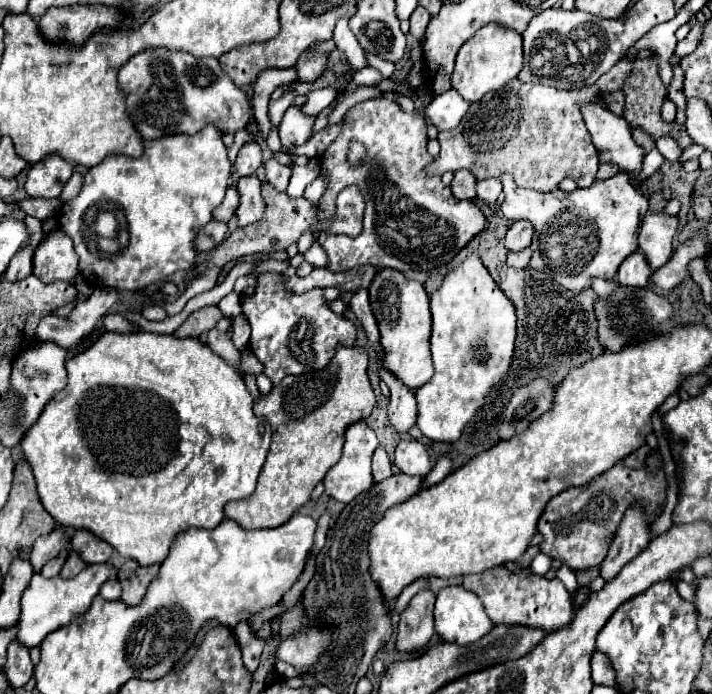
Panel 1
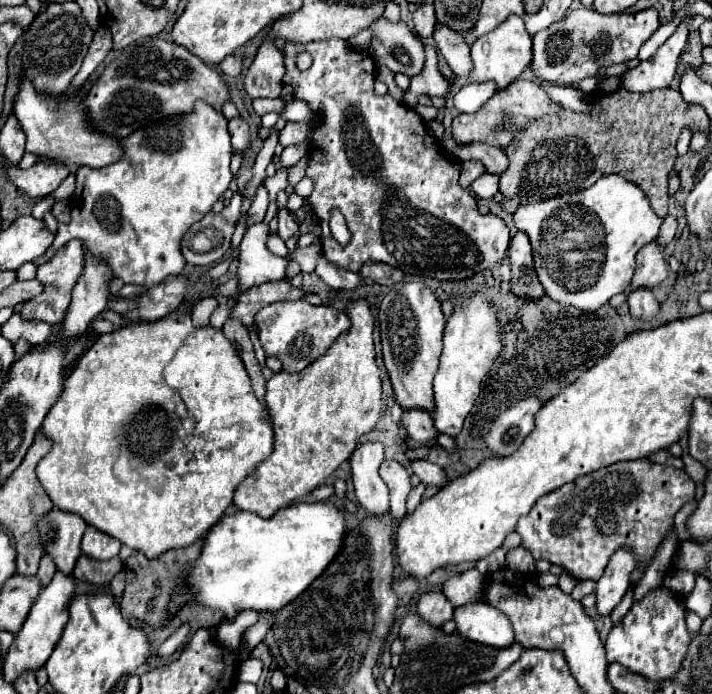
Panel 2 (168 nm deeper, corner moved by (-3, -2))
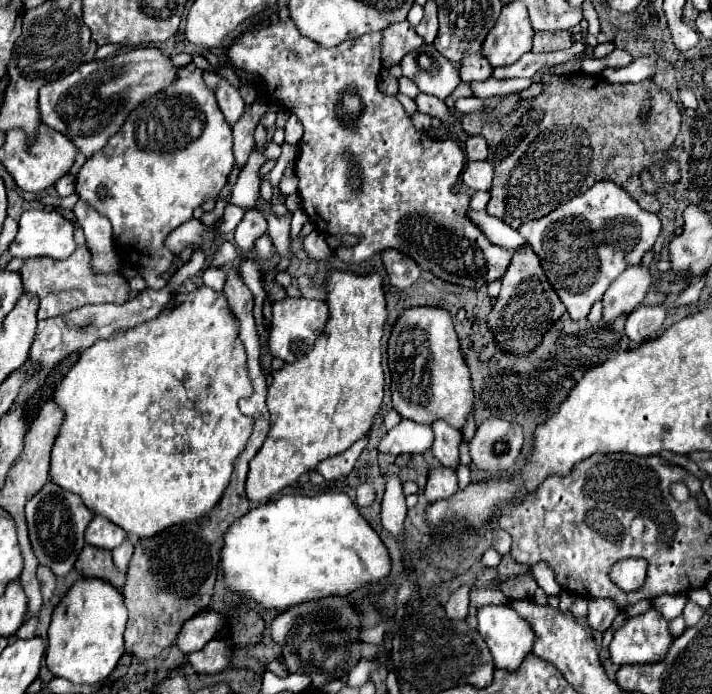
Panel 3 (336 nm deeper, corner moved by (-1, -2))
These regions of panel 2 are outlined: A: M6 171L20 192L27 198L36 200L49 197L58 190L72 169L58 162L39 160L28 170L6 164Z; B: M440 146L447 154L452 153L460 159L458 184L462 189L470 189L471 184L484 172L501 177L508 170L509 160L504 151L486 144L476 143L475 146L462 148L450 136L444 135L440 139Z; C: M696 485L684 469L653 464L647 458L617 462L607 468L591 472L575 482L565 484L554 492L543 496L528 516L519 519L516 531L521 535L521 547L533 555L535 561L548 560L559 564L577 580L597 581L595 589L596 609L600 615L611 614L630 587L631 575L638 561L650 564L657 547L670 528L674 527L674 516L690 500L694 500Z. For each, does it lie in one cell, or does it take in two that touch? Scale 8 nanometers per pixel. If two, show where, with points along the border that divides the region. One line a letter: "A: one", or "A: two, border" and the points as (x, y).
A: one
B: two, border (460, 161), (470, 158), (476, 159), (486, 171)
C: two, border (638, 560), (629, 547), (626, 545), (619, 547), (608, 558), (603, 573), (597, 581)

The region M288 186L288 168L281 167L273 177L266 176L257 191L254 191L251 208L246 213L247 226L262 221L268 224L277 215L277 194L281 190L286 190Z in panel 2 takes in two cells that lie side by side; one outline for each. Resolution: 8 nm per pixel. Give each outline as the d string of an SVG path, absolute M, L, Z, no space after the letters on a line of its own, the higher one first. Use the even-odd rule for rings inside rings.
M279 168L273 177L266 176L262 184L266 186L265 188L267 188L267 192L269 192L269 206L267 206L268 209L265 218L262 220L268 224L277 215L277 194L279 194L281 190L286 190L289 186L288 168Z
M262 183L257 188L257 191L254 191L254 198L251 201L251 208L247 212L247 226L251 224L257 224L262 222L265 218L265 214L269 206L269 192Z

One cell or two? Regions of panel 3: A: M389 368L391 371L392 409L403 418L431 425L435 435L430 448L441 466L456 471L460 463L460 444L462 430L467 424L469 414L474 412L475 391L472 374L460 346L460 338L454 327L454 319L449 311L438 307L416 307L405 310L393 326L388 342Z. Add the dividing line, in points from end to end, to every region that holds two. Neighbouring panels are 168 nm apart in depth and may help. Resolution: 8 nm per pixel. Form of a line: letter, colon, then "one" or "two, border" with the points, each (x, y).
A: two, border (431, 425), (437, 419), (442, 419), (460, 431)

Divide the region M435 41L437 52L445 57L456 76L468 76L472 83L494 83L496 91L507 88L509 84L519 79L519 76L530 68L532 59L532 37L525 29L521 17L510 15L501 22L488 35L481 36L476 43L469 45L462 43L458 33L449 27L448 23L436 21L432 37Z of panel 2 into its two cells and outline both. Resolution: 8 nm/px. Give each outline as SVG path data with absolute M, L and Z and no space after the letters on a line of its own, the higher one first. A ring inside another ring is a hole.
M510 15L488 35L481 36L470 47L470 63L472 68L467 75L472 83L494 83L496 91L507 88L519 79L519 76L530 68L532 59L532 37L525 29L521 17Z
M437 20L431 38L436 43L437 52L445 57L454 75L461 77L470 74L470 46L462 43L458 33L448 23Z

